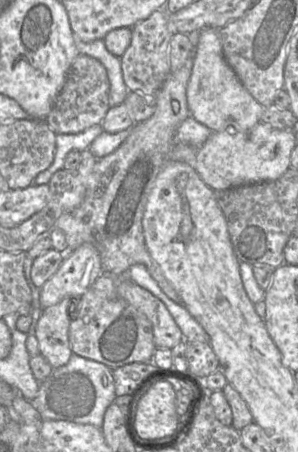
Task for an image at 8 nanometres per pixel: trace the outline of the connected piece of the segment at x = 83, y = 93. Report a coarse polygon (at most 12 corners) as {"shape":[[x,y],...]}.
{"shape":[[78,54],[45,121],[56,135],[101,124],[103,64]]}

